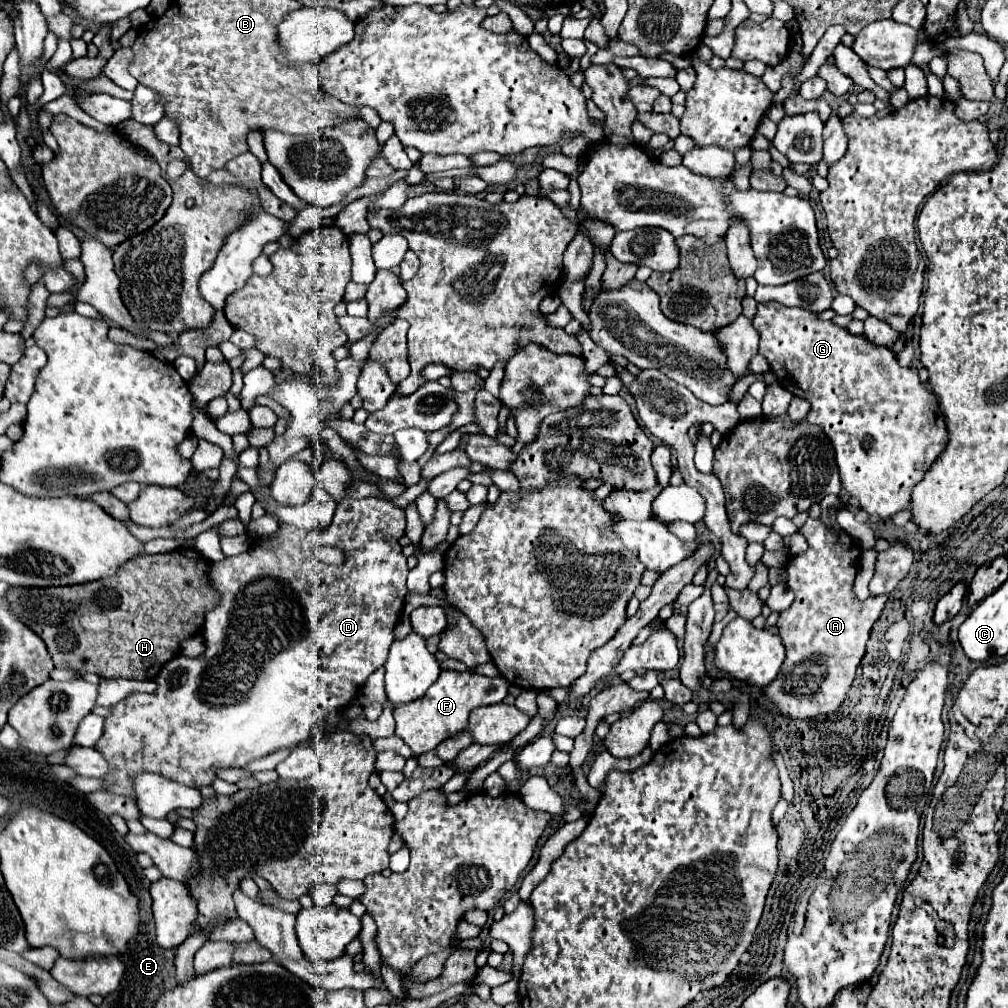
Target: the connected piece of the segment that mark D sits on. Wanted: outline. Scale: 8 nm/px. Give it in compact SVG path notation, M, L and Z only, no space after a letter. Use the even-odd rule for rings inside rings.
M364 497L364 499L342 499L338 503L338 509L334 513L332 523L322 529L322 531L306 531L288 523L280 523L278 531L276 531L276 543L274 545L260 545L260 543L252 543L248 551L236 555L236 557L226 557L222 561L214 561L210 563L210 571L208 571L208 581L210 585L218 591L220 595L220 603L206 613L206 623L202 635L206 641L206 651L198 657L184 657L178 655L176 659L168 661L160 675L156 677L158 683L158 691L152 695L142 695L142 693L132 693L128 697L124 697L112 715L106 717L106 729L104 735L100 737L100 741L96 743L96 749L100 753L106 753L106 757L110 757L110 763L114 765L114 773L110 773L110 777L106 777L104 781L110 785L108 791L118 793L118 795L128 795L134 797L134 793L130 793L130 773L140 773L140 771L150 771L150 773L162 773L164 777L188 777L188 779L174 779L180 781L184 785L190 787L202 787L202 785L210 785L216 779L216 769L218 767L244 767L248 761L258 759L262 755L268 755L276 749L282 747L296 747L298 743L302 743L304 739L310 737L310 731L314 729L314 725L324 725L326 717L334 711L342 713L362 691L366 679L386 663L388 657L388 649L394 641L392 629L402 613L402 605L404 605L404 595L406 595L406 575L408 575L408 565L406 565L406 557L402 553L402 547L398 543L398 539L404 535L406 529L406 517L404 517L404 509L396 507L390 499L380 499L380 497ZM320 545L330 545L336 547L344 553L344 563L342 565L326 565L322 561L318 561L318 557L314 555L314 549Z

